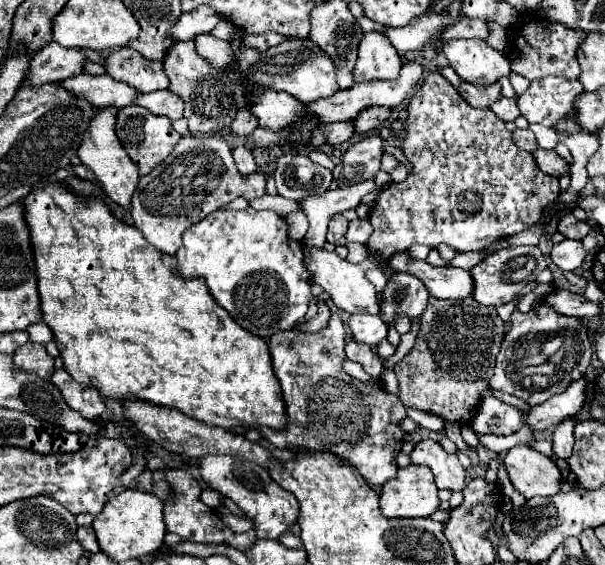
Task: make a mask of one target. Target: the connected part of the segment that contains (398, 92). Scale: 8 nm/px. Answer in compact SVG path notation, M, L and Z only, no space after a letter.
M405 63L401 67L401 73L397 79L393 81L367 81L367 83L357 83L347 91L339 91L333 97L325 97L325 99L317 99L313 103L307 105L307 115L317 117L321 123L331 123L331 121L349 121L355 119L355 115L367 107L373 105L383 105L383 107L399 107L405 103L407 95L411 93L411 89L419 83L423 73L423 67L419 63Z

